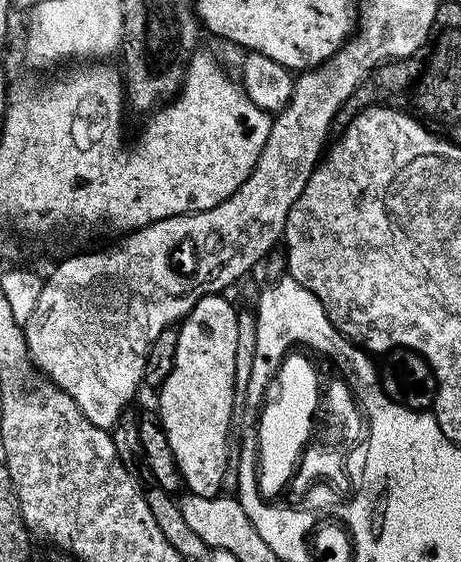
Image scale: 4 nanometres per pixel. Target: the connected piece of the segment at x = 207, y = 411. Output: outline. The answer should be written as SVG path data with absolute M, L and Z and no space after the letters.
M211 294L202 300L198 300L198 304L194 304L194 308L179 323L178 329L178 348L174 356L174 368L170 372L170 376L166 376L163 386L159 387L160 394L160 410L158 409L158 417L160 423L164 426L166 432L166 440L170 440L170 452L174 452L174 460L180 469L180 477L183 485L187 487L191 493L198 496L206 496L207 498L215 498L224 490L224 477L226 476L226 468L228 467L228 448L230 439L228 433L232 430L232 413L237 409L234 404L234 380L236 379L236 369L234 368L234 356L238 349L238 311L231 306L220 294Z

